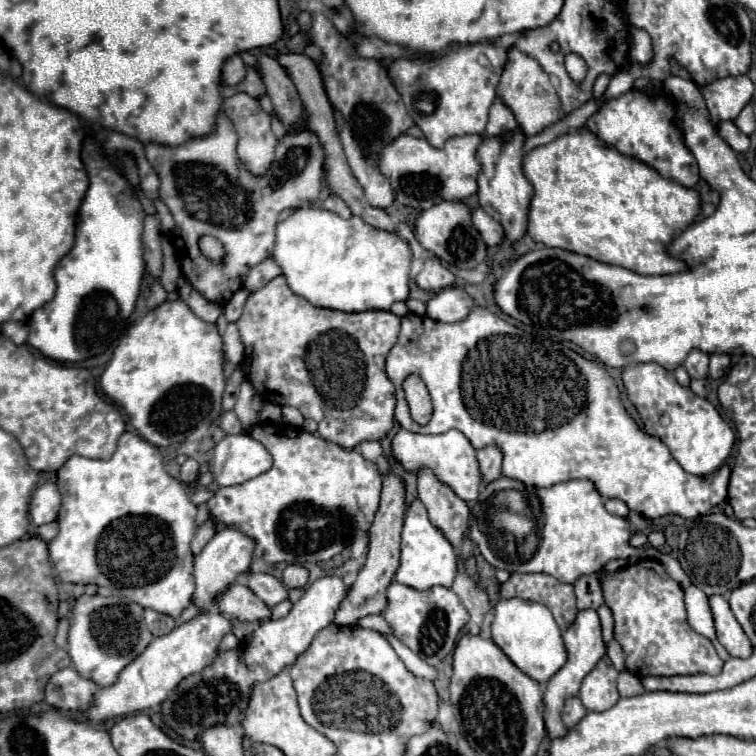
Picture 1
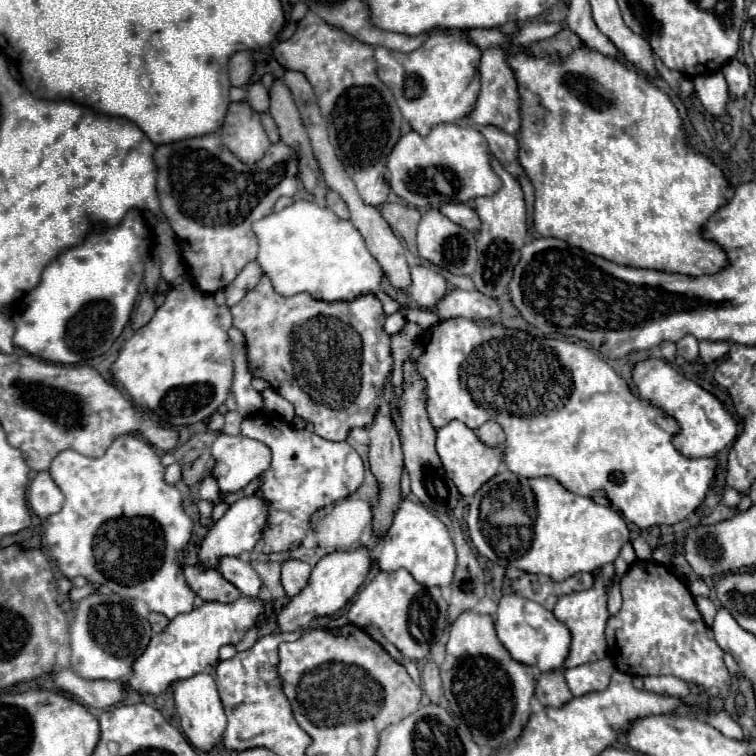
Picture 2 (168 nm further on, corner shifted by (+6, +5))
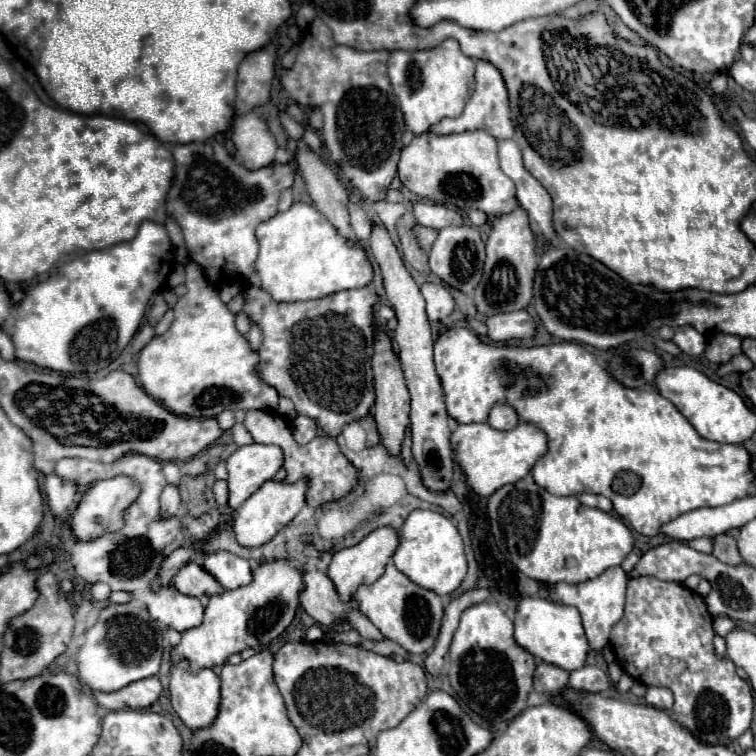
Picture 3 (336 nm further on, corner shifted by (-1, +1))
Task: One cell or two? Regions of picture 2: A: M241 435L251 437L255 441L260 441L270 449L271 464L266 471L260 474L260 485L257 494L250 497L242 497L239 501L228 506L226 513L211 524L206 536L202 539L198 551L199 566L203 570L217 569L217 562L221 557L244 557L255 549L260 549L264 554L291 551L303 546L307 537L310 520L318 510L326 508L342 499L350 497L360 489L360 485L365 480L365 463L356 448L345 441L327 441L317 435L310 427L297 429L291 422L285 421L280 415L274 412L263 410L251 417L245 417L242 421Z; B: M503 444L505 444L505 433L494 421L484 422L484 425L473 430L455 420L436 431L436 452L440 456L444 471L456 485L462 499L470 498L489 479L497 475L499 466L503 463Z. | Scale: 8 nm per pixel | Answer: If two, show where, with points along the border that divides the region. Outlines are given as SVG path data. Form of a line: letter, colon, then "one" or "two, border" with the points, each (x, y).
A: two, border (256, 494), (267, 506), (265, 525), (261, 533), (259, 546)
B: two, border (475, 430), (475, 434), (486, 445), (492, 447), (502, 446)

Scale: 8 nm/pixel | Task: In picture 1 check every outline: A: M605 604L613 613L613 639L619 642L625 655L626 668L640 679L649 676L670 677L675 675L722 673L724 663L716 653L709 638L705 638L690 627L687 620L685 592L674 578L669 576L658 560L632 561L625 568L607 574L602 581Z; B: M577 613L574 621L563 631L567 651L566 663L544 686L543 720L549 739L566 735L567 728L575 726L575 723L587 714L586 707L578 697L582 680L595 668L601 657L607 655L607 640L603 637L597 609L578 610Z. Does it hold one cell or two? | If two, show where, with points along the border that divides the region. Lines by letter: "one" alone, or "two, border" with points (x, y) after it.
A: one
B: two, border (577, 695), (572, 694), (562, 703), (560, 717), (567, 727)

